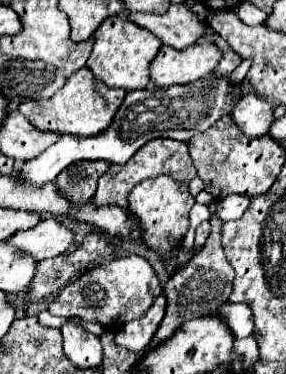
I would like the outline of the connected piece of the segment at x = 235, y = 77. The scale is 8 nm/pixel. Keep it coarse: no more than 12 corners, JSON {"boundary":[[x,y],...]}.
{"boundary":[[249,61],[241,65],[227,77],[231,87],[241,85],[247,71]]}

